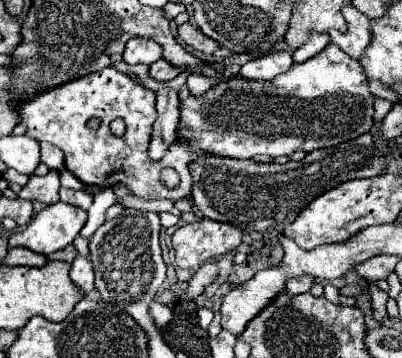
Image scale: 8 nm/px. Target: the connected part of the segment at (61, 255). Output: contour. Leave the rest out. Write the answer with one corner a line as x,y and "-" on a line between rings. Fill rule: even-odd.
68,244
66,248
62,248
62,250
58,250
58,252
52,252
52,254
48,254
46,258
48,258
48,260
64,260
64,262
70,264
70,262
76,258
76,254
78,254
78,252
76,252
74,244

